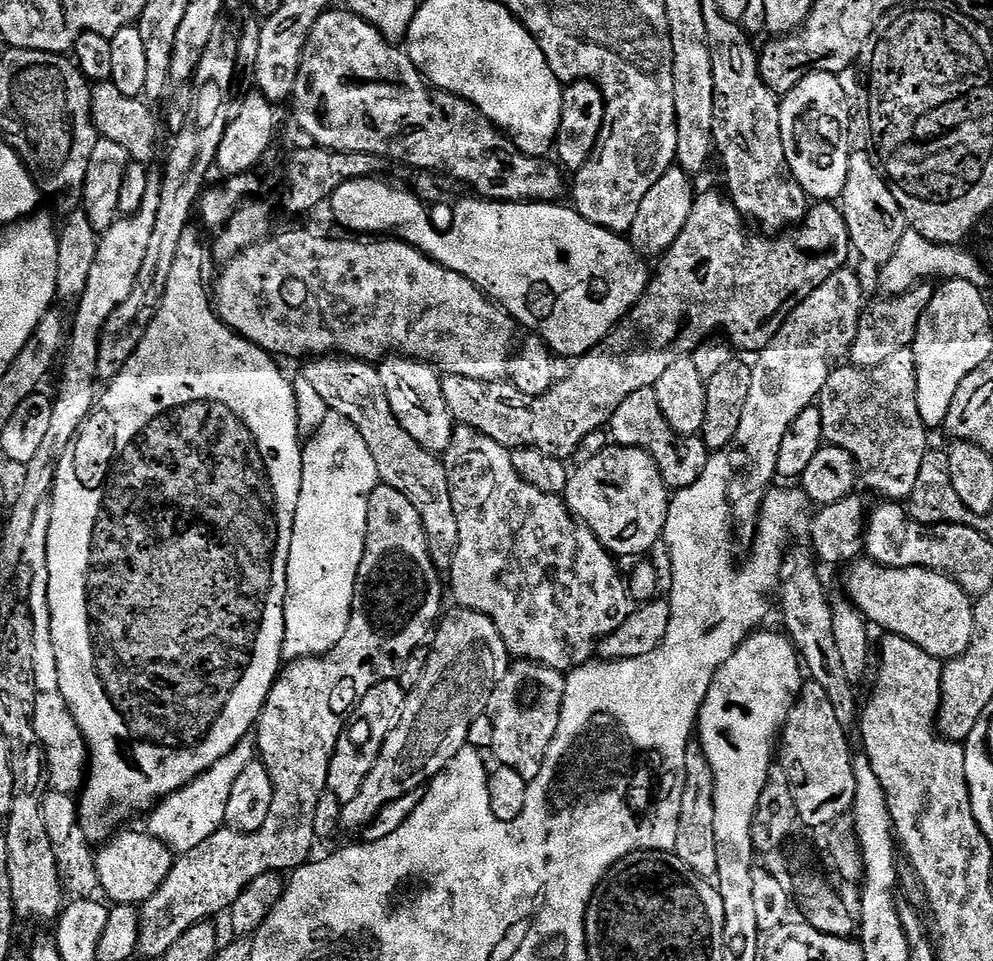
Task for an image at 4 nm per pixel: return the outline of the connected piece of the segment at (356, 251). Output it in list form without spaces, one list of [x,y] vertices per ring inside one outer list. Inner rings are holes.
[[[284,232],[280,237],[270,238],[262,244],[256,244],[245,252],[235,256],[223,265],[224,273],[220,276],[220,285],[216,288],[216,300],[214,299],[214,311],[220,317],[221,322],[238,336],[243,336],[251,344],[257,344],[263,352],[273,357],[280,356],[304,356],[303,358],[324,358],[329,354],[339,354],[344,358],[351,358],[363,362],[380,362],[393,354],[409,360],[418,360],[432,365],[444,376],[461,376],[481,382],[500,382],[510,372],[510,365],[514,360],[514,348],[512,352],[512,339],[518,333],[517,325],[511,316],[503,308],[489,300],[483,292],[477,288],[474,282],[470,282],[462,274],[458,274],[449,268],[443,268],[435,264],[429,256],[419,252],[413,244],[406,244],[403,240],[395,238],[380,238],[377,244],[363,244],[363,239],[348,238],[352,240],[327,240],[324,236],[311,236],[308,232]]]

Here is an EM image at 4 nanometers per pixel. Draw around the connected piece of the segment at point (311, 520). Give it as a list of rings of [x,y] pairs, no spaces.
[[[329,412],[324,425],[303,445],[303,449],[302,490],[298,494],[298,510],[294,514],[294,534],[286,566],[288,589],[284,599],[284,654],[293,661],[324,656],[338,646],[346,634],[358,570],[366,546],[368,503],[373,490],[381,483],[378,466],[374,466],[374,454],[370,454],[366,438],[362,438],[362,434],[358,434],[358,426],[354,426],[350,418],[342,418],[342,414]]]

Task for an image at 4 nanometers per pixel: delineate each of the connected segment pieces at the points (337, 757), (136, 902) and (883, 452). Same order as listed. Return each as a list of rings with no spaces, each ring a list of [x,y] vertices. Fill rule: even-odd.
[[[399,679],[387,680],[378,682],[378,686],[374,686],[374,690],[366,694],[366,698],[362,698],[356,711],[352,713],[351,723],[338,738],[338,746],[332,756],[328,775],[328,791],[333,792],[341,804],[358,798],[362,782],[368,777],[370,770],[374,770],[374,762],[378,762],[378,754],[388,735],[398,726],[407,701],[408,693],[402,690]]]
[[[143,831],[140,832],[126,832],[122,836],[117,835],[101,847],[105,848],[100,853],[95,853],[101,893],[105,897],[108,895],[112,899],[113,905],[143,906],[162,886],[162,882],[166,882],[166,878],[172,870],[174,863],[172,849],[161,844],[153,836],[147,835]]]
[[[903,348],[898,350],[891,358],[886,358],[886,362],[882,362],[882,366],[874,366],[873,368],[854,368],[851,366],[833,367],[832,373],[826,378],[826,386],[822,386],[818,407],[822,414],[822,430],[824,431],[824,439],[833,448],[841,448],[846,450],[846,454],[850,454],[856,463],[856,470],[859,479],[872,492],[877,492],[880,498],[888,502],[904,502],[907,501],[908,495],[914,490],[914,482],[918,482],[918,470],[922,470],[922,458],[930,450],[928,444],[929,429],[925,428],[922,418],[918,414],[918,398],[916,397],[916,359],[911,348]]]

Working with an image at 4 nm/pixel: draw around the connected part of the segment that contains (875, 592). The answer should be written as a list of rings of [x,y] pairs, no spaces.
[[[867,558],[857,559],[847,572],[848,581],[844,584],[845,590],[848,591],[847,599],[860,611],[869,625],[876,627],[877,624],[878,627],[885,628],[885,633],[914,642],[914,646],[926,650],[926,654],[941,662],[955,660],[970,646],[974,627],[974,600],[949,576],[931,572],[928,568],[884,568]]]

